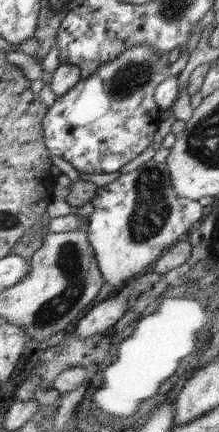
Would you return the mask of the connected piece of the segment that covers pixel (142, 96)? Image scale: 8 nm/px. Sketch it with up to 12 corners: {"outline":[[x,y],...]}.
{"outline":[[142,44],[57,97],[48,152],[119,171],[153,142],[170,68]]}

